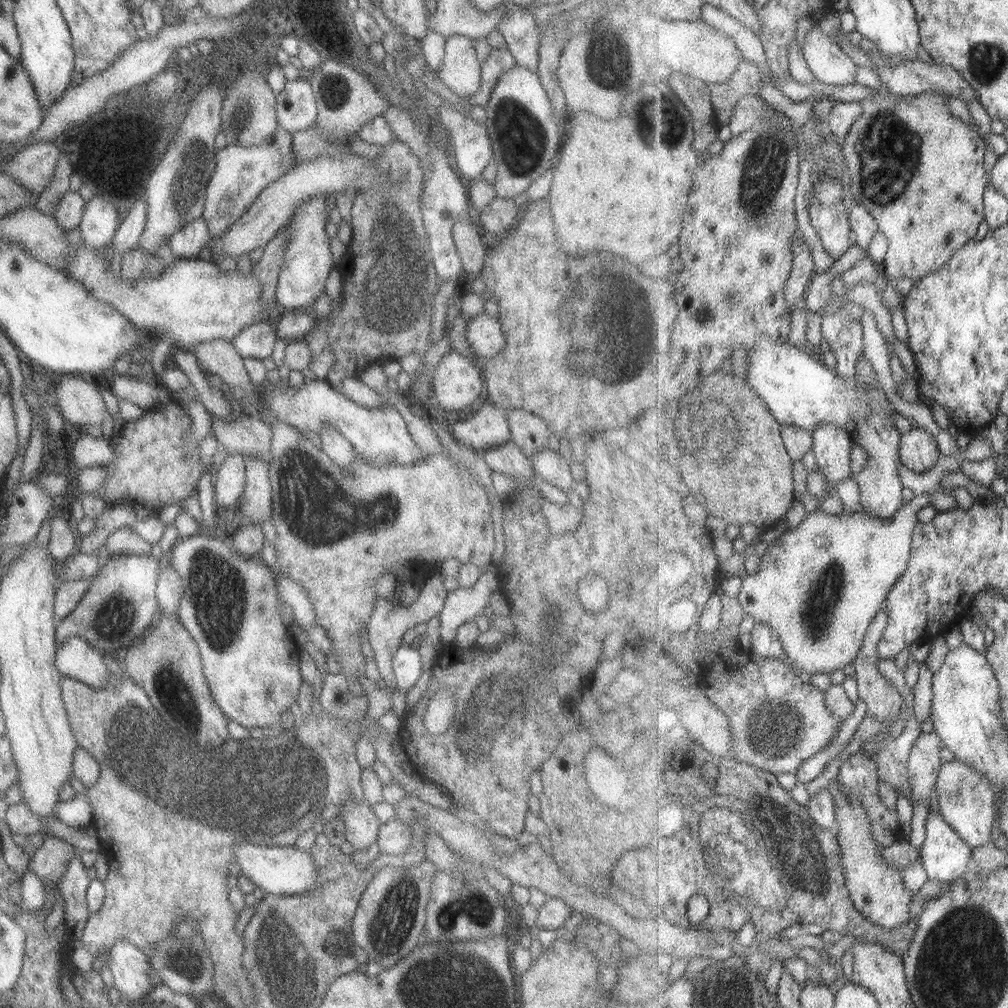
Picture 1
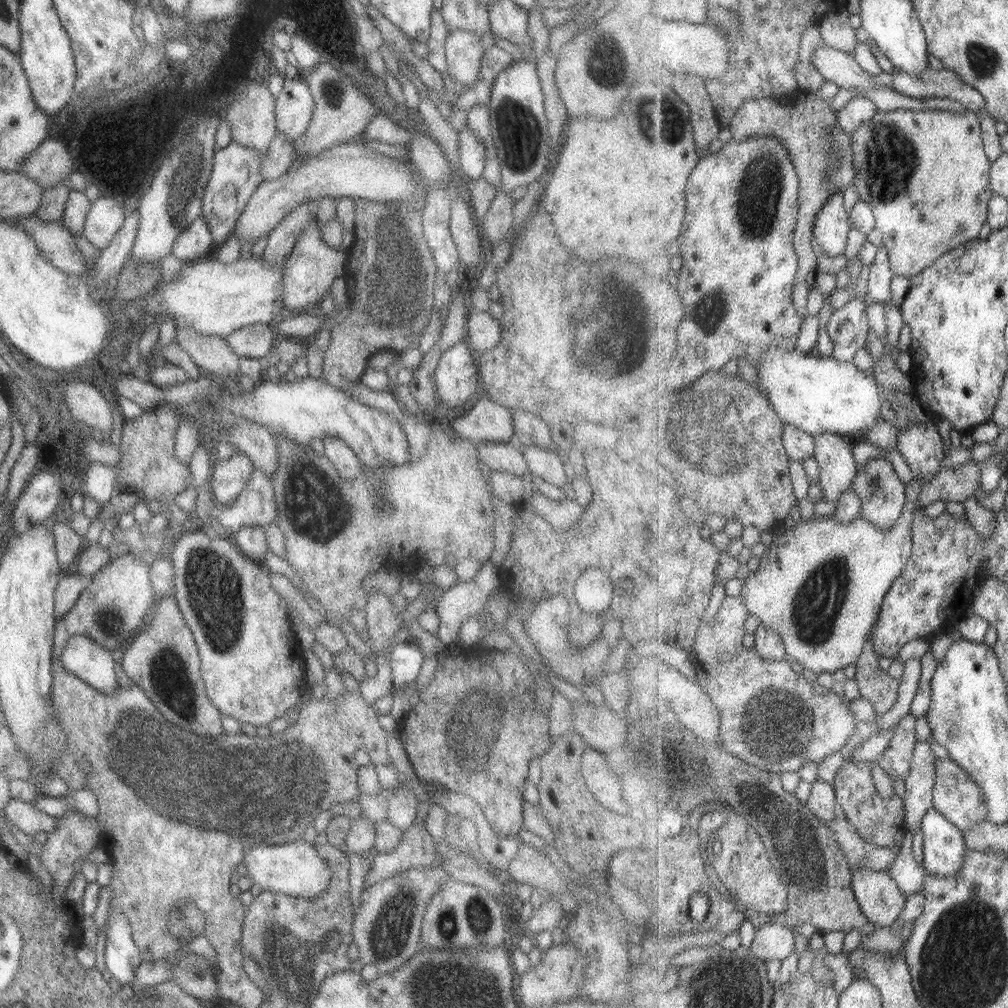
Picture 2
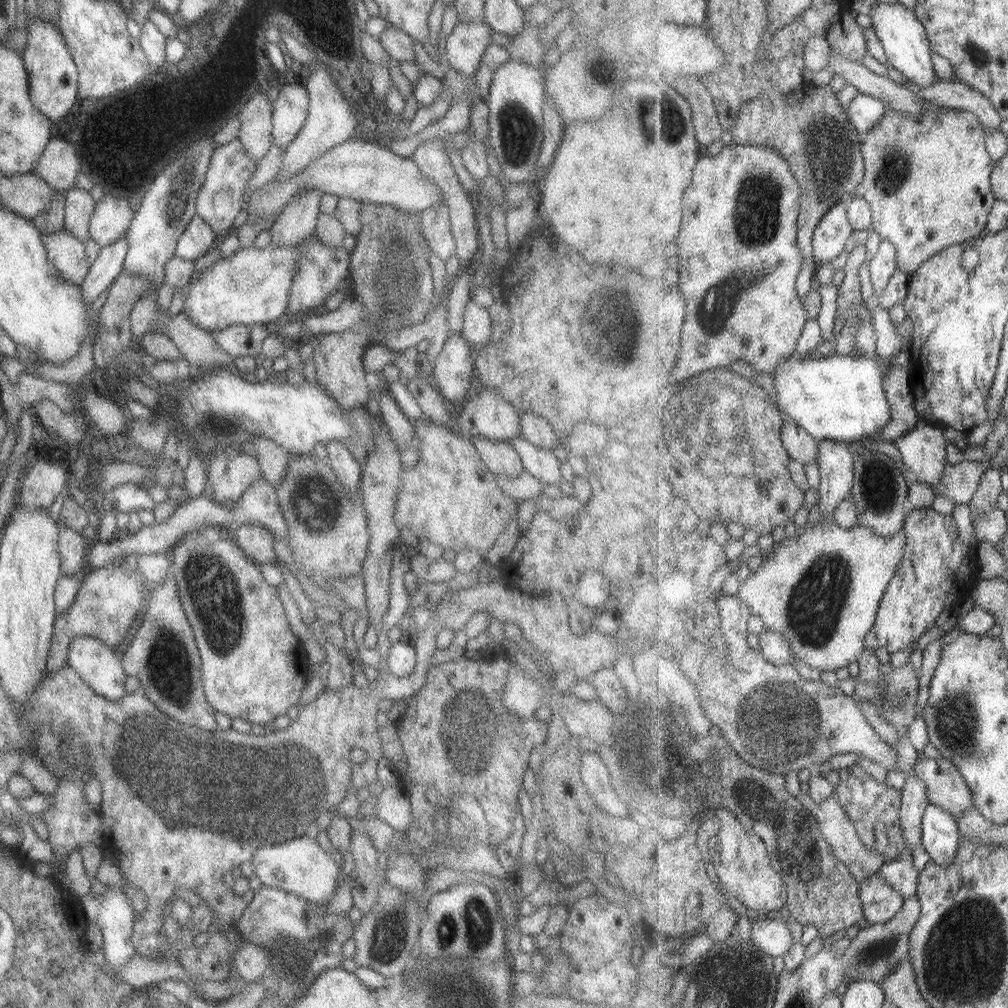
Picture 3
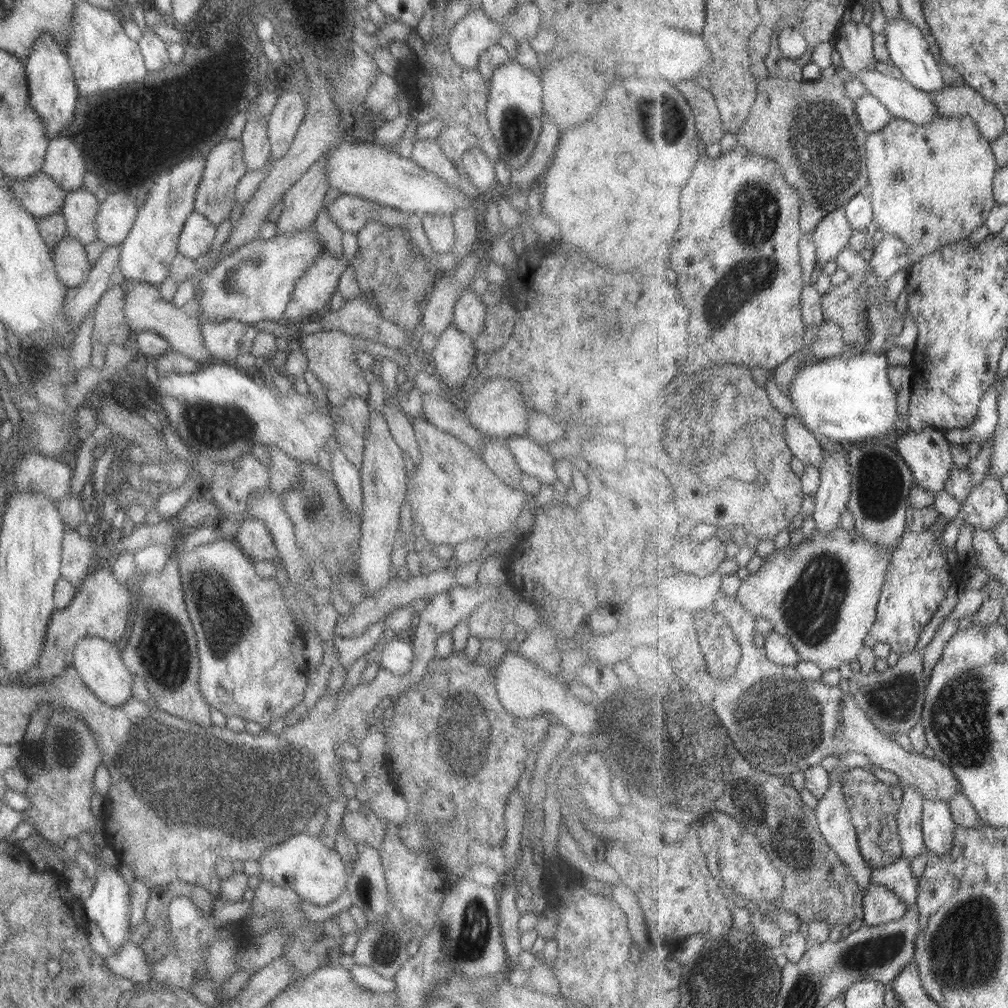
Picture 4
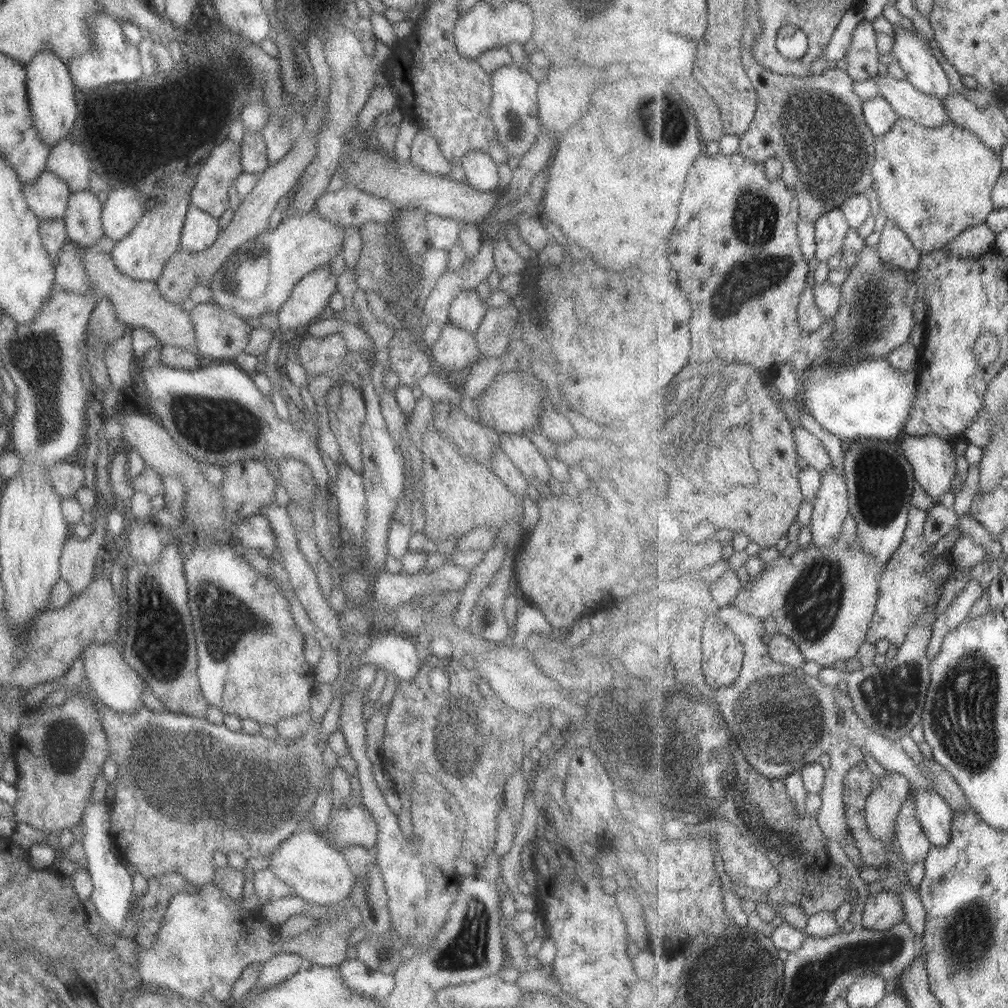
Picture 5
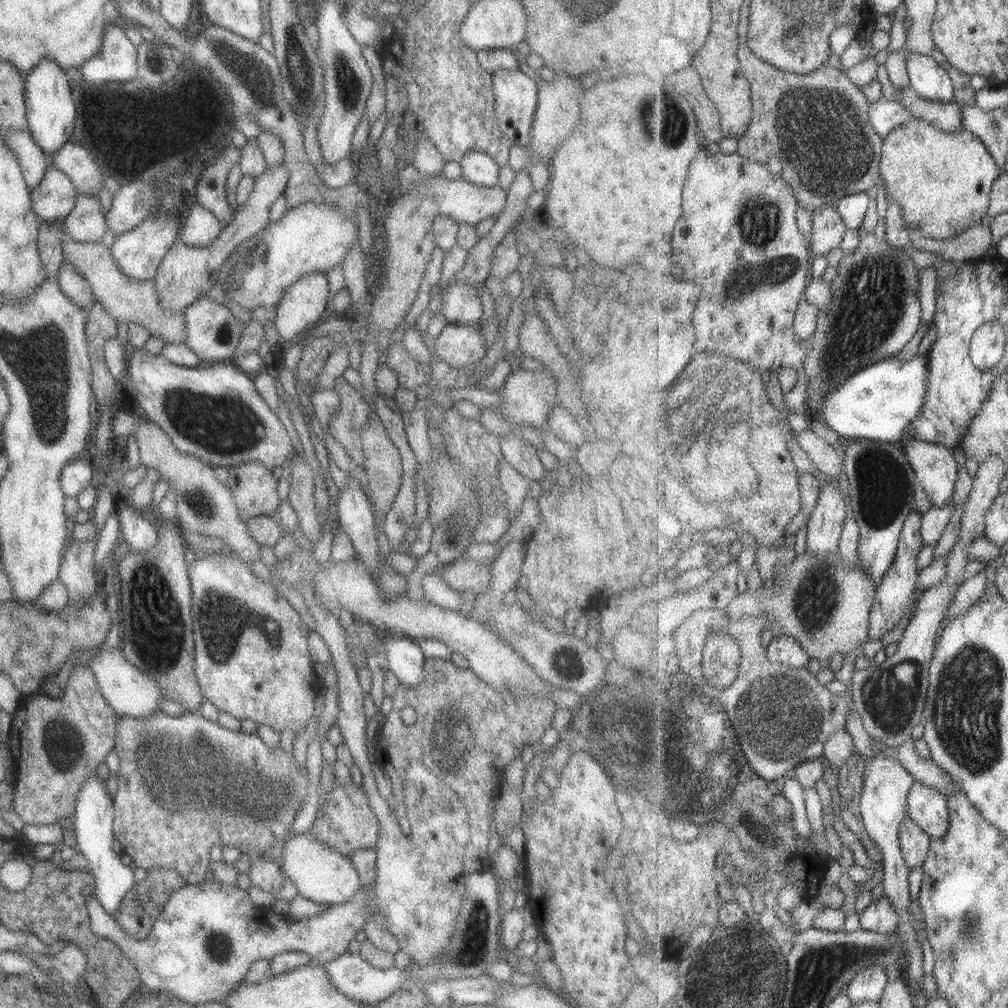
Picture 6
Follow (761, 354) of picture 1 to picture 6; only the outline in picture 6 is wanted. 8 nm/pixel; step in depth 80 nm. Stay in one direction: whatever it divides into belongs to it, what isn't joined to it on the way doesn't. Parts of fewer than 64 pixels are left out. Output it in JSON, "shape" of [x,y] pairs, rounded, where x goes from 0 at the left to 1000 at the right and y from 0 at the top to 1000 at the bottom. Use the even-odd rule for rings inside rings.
{"shape":[[[921,351],[896,358],[880,355],[863,361],[858,367],[834,380],[823,392],[815,395],[813,410],[819,421],[839,437],[863,435],[876,438],[890,438],[898,435],[904,419],[914,413],[923,384],[924,365]]]}

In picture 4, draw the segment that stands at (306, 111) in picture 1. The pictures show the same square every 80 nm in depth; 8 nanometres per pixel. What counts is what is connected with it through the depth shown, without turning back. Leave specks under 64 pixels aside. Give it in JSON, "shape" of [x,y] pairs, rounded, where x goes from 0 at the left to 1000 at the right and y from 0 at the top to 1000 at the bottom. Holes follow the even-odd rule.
{"shape":[[[283,89],[276,94],[263,125],[269,156],[275,158],[285,151],[303,110],[303,99],[295,90]]]}

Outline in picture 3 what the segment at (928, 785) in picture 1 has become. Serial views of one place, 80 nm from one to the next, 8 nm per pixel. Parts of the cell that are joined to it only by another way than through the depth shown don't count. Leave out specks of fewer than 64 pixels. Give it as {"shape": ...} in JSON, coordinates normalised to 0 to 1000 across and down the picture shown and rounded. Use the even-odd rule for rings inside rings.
{"shape":[[[902,770],[895,782],[894,821],[902,843],[915,835],[915,816],[923,800],[920,778],[914,771]]]}

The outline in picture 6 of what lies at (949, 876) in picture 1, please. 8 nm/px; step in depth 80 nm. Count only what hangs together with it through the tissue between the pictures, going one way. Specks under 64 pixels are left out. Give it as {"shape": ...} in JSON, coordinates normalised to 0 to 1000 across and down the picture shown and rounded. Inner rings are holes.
{"shape":[[[908,776],[902,785],[901,808],[926,833],[942,824],[942,800],[938,789],[924,780]]]}

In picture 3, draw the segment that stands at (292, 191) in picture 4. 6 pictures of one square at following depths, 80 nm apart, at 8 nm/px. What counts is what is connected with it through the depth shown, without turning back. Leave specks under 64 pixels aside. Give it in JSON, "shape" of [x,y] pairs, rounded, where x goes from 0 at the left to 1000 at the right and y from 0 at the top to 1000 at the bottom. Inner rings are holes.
{"shape":[[[302,187],[274,214],[265,227],[269,244],[294,244],[312,230],[318,192]]]}

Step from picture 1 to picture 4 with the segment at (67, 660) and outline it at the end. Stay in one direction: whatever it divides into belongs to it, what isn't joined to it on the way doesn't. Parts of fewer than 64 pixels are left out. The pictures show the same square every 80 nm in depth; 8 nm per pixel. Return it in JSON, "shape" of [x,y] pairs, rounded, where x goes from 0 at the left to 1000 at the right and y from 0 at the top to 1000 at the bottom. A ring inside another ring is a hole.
{"shape":[[[82,632],[73,639],[69,661],[74,664],[78,675],[106,700],[121,699],[130,692],[132,671],[124,663],[119,652],[119,644],[114,638],[104,637],[94,632]]]}

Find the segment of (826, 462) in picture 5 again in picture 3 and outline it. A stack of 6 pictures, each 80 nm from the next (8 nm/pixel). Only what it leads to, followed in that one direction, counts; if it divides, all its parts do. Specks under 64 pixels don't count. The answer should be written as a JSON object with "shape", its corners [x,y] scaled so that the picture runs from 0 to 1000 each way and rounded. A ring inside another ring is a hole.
{"shape":[[[781,414],[776,425],[777,443],[784,450],[785,455],[795,458],[797,461],[811,458],[813,448],[813,438],[807,435],[791,419]]]}

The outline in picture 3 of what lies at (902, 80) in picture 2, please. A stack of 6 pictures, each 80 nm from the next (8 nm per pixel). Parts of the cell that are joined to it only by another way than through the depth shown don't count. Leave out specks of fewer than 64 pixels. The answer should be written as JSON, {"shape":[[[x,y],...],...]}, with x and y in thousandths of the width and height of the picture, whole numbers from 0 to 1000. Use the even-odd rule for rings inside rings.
{"shape":[[[949,75],[941,79],[930,76],[928,81],[920,87],[913,86],[902,79],[896,84],[909,91],[913,97],[927,102],[929,108],[936,106],[939,109],[967,113],[976,123],[977,129],[991,128],[996,119],[982,97],[963,87],[963,84],[955,81]]]}

